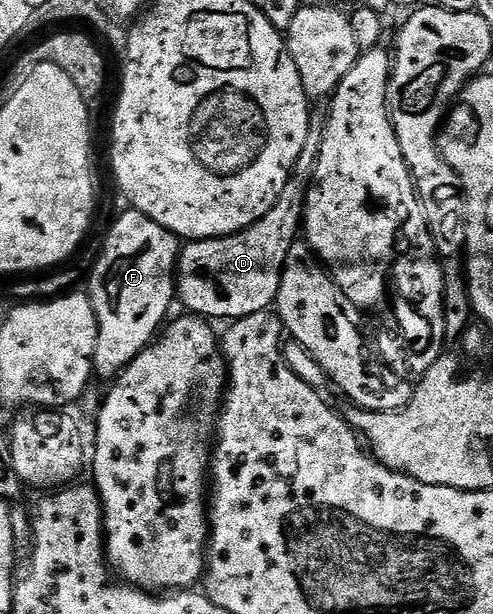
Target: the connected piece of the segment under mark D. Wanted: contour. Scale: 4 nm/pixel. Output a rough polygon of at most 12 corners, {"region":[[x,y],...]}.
{"region":[[328,109],[275,207],[238,234],[187,242],[187,312],[233,321],[275,304],[302,229]]}

